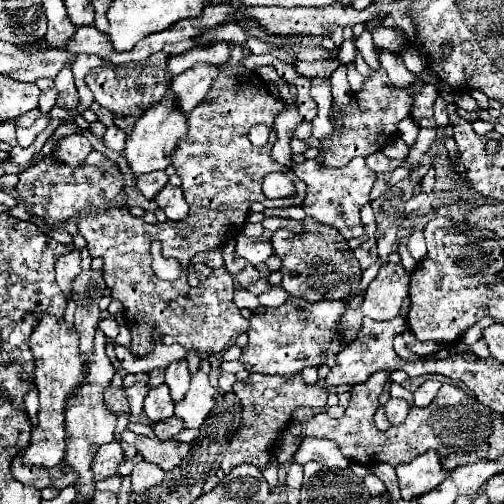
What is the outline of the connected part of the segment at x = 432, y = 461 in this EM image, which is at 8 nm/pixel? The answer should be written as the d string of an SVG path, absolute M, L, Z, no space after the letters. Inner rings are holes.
M433 450L417 456L409 464L399 464L397 478L399 478L399 486L401 486L401 498L413 500L413 498L427 494L429 490L439 486L447 474L449 472L443 470L439 456Z

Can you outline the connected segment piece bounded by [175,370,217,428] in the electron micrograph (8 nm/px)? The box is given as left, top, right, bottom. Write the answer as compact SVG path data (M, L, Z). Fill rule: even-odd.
M203 370L191 376L191 386L187 396L175 404L175 416L185 422L185 428L199 428L207 414L211 412L217 398L217 390L209 384Z

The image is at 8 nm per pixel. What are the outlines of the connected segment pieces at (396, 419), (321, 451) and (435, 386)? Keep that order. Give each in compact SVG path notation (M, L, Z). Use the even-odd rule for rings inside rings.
M389 398L385 404L385 416L391 424L401 424L409 412L409 402L403 398Z
M305 438L299 446L299 450L293 454L293 462L303 466L311 460L317 460L329 468L347 468L347 458L339 452L335 442L331 440L319 440L319 438Z
M425 380L425 382L417 388L417 392L413 394L415 406L421 406L421 408L423 408L423 406L429 406L439 388L441 388L441 382L437 382L437 380Z

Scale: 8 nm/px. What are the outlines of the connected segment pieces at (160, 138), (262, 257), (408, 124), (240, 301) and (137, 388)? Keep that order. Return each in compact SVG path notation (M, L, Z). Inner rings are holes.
M167 94L163 98L163 102L145 110L145 114L135 124L133 134L129 134L127 146L125 146L125 158L127 158L127 164L129 164L135 178L139 178L145 172L163 170L171 164L171 152L175 148L175 142L181 136L185 136L185 120L187 120L187 116L183 116L175 110L171 94Z
M259 236L259 240L253 238L237 238L235 244L235 256L243 256L245 260L249 260L251 264L261 264L265 262L269 256L273 254L273 246L271 246L271 238L269 236Z
M405 118L401 124L399 124L399 136L401 136L401 140L411 148L413 144L415 144L415 140L417 140L417 132L419 132L419 126L411 120L411 118Z
M243 288L235 290L235 304L237 304L237 308L249 308L249 310L253 310L253 312L263 312L263 310L265 310L265 308L257 302L257 296L253 296L251 292L247 292L247 290L243 290Z
M135 384L135 386L127 388L127 398L129 398L129 406L131 406L133 416L139 416L143 412L145 396L147 396L147 390L143 384Z

